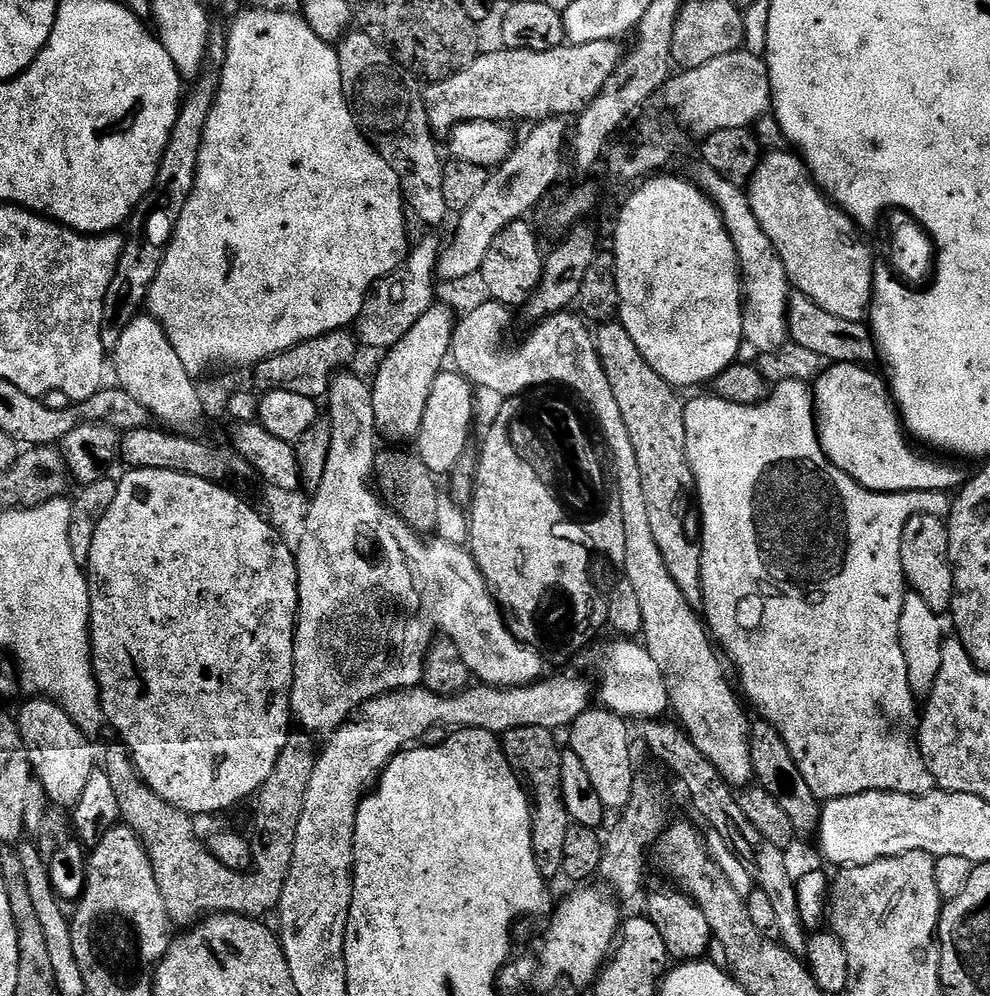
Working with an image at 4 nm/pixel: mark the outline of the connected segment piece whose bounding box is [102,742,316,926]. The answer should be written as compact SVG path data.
M289 742L278 756L270 778L266 778L257 793L254 830L250 835L251 872L244 877L240 876L242 874L232 874L232 870L220 860L213 859L212 880L200 880L200 844L190 825L176 824L176 807L167 804L148 788L136 771L132 757L123 747L112 748L102 756L103 771L108 773L110 783L114 786L114 795L118 797L121 821L135 830L144 843L158 890L162 894L162 902L166 902L169 920L177 925L192 926L201 918L213 914L261 919L279 909L286 878L293 864L294 839L297 837L299 819L302 818L315 757L308 745Z

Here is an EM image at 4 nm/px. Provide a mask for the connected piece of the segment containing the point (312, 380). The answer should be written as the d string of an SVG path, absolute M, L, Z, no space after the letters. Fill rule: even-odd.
M348 330L331 332L313 340L307 340L255 365L256 384L260 387L261 393L289 392L290 394L302 394L302 398L319 401L327 397L332 379L355 362L356 348L358 349L358 341L355 335Z

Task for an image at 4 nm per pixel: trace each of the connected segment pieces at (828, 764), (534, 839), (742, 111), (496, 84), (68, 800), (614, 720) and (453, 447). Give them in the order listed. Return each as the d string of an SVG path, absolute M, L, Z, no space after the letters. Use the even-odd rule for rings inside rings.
M797 380L790 382L782 382L775 385L769 391L760 404L756 405L735 405L732 402L726 402L719 399L713 394L700 396L697 400L688 400L684 405L684 421L686 422L686 454L688 455L688 465L696 478L696 487L694 489L698 497L698 515L700 518L700 549L702 550L702 590L704 591L704 602L702 605L703 619L706 621L706 628L710 633L711 639L718 642L719 647L725 648L728 651L730 659L736 663L736 668L740 671L740 684L744 687L744 692L748 695L748 700L757 708L759 715L767 720L776 728L780 737L784 742L790 754L794 758L794 762L798 766L798 770L802 774L802 778L806 778L806 786L810 786L810 790L821 801L833 800L834 798L842 798L843 796L853 796L854 794L862 794L863 792L897 792L898 794L910 794L911 796L925 796L927 792L933 791L936 788L934 778L930 774L930 770L926 766L926 762L920 757L920 749L917 741L912 740L908 736L904 736L904 732L900 728L895 728L892 723L895 720L900 720L903 716L908 716L916 708L917 693L913 692L908 675L906 674L906 660L902 654L902 646L900 645L900 635L898 634L898 622L902 618L902 602L906 595L906 581L904 579L904 571L902 570L902 530L906 530L906 522L914 515L917 510L932 510L935 515L944 518L947 517L950 511L949 501L946 499L945 493L942 492L871 492L862 487L858 482L854 482L854 478L850 478L842 470L838 470L838 466L834 466L826 458L826 454L820 445L820 439L816 433L816 411L814 409L814 396L810 391L808 384L803 384Z
M524 726L517 730L510 730L503 733L501 744L511 768L520 777L521 783L527 789L532 805L531 816L531 844L534 850L534 858L538 865L539 874L544 880L555 881L556 876L563 873L562 857L563 845L566 843L566 833L571 824L569 812L565 808L561 790L561 749L557 746L553 736L553 731L548 728L538 726Z
M741 50L722 54L722 58L706 62L706 66L690 68L676 75L662 89L664 104L676 115L675 123L689 133L692 131L697 138L709 136L718 130L751 129L756 121L769 115L772 87L768 65L752 52Z
M603 40L602 42L582 43L582 44L563 44L548 51L528 51L528 50L509 50L507 48L499 48L500 50L492 50L490 52L479 53L474 62L470 66L464 68L460 72L456 72L449 79L433 81L430 85L425 87L424 105L426 106L428 123L431 125L435 133L443 134L449 133L452 129L467 121L494 121L494 122L512 122L508 120L532 120L531 123L539 123L542 120L549 120L555 118L568 118L568 115L578 116L585 109L588 108L590 102L597 97L601 92L602 86L606 84L609 78L612 77L614 70L623 59L623 49L619 48L621 45L615 40Z
M28 698L25 701L18 723L34 778L42 784L52 806L75 809L78 798L82 798L82 790L86 790L86 782L90 782L90 774L98 768L98 756L92 753L93 741L82 734L55 700Z
M592 706L572 723L570 729L570 751L582 758L582 766L586 766L586 774L590 774L594 790L598 790L598 798L602 798L605 809L608 810L624 809L630 802L634 773L632 774L632 748L628 745L627 726L629 727L625 717L616 716L603 706Z
M455 370L440 371L430 389L426 412L418 437L418 455L433 474L451 473L464 451L470 447L472 419L476 416L476 396L474 386Z

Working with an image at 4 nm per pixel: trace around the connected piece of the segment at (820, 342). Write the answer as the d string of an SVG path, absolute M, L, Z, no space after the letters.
M793 291L788 298L788 338L791 343L803 346L806 350L814 350L814 354L818 354L821 361L833 364L868 366L873 363L871 360L875 361L878 356L872 329L867 323L826 314L822 306L810 302L810 298L798 291Z

